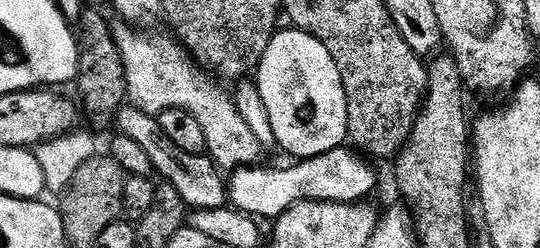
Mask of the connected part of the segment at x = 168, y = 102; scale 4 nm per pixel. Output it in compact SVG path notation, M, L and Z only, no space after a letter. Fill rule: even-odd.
M122 25L114 32L114 40L124 57L129 102L155 117L164 113L164 109L188 109L188 113L192 113L204 128L206 151L219 167L237 169L257 164L264 148L241 116L235 96L229 90L226 92L224 88L209 83L181 42L165 39L162 35L149 39L138 31L141 30Z

